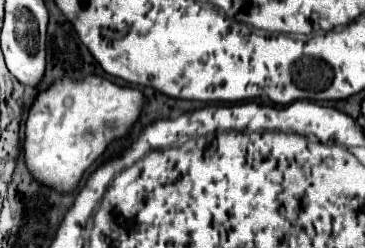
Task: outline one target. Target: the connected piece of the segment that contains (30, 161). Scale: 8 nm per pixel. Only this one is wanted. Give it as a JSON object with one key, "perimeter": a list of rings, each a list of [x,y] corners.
{"perimeter":[[[100,76],[80,82],[66,78],[52,84],[36,98],[26,122],[24,154],[32,176],[58,192],[72,192],[84,170],[102,156],[106,146],[128,134],[144,104],[146,98],[140,90],[116,86]]]}

